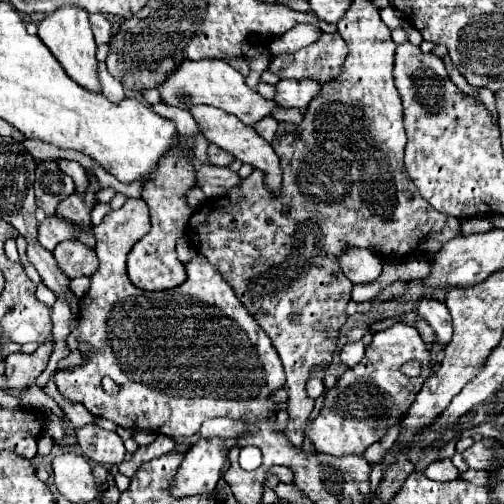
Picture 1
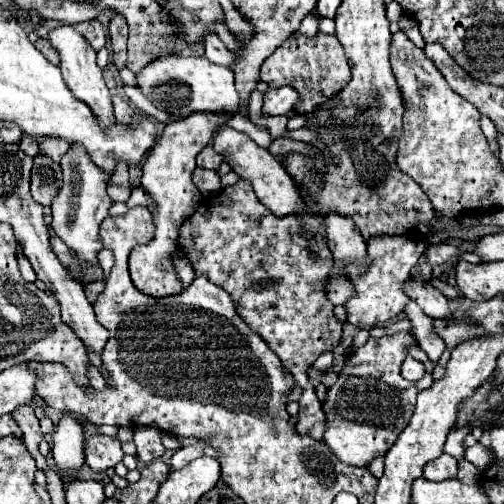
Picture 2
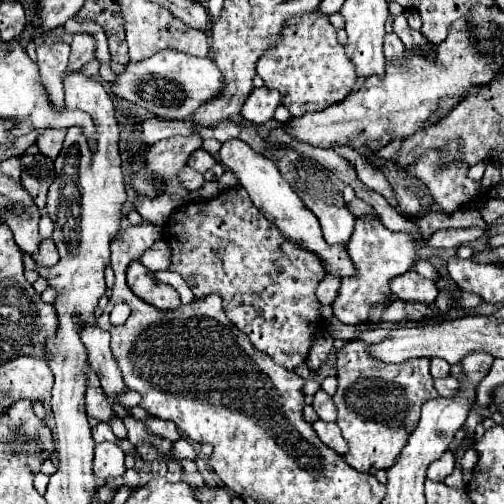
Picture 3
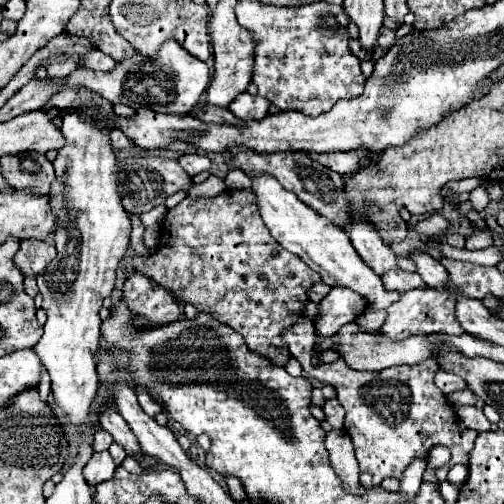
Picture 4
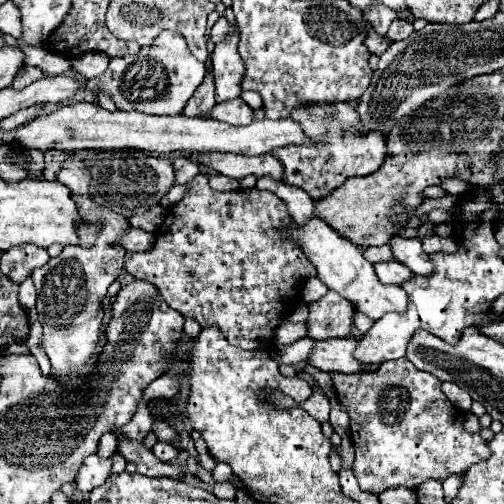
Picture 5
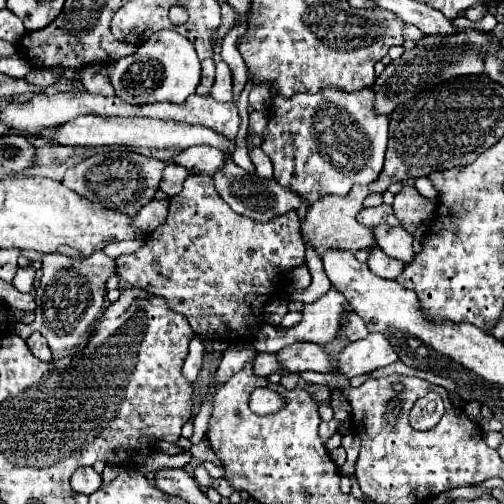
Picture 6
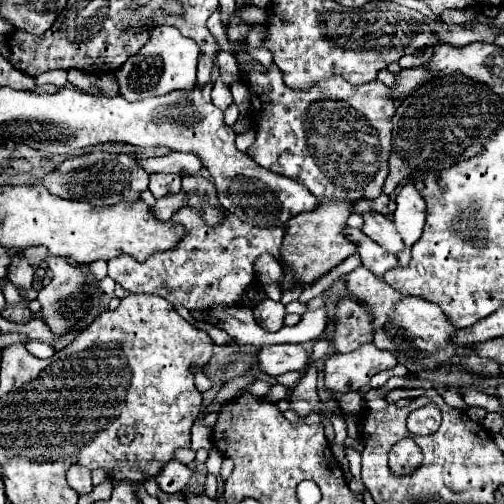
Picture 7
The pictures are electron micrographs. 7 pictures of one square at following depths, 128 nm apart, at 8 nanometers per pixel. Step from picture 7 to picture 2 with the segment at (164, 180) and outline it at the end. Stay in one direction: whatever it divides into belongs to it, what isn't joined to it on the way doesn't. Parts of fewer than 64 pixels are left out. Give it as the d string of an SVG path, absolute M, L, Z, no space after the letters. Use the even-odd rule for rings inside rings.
M210 144L198 154L198 158L196 158L196 162L198 162L198 166L202 166L202 168L208 168L208 170L218 170L220 168L220 164L224 162L224 156L220 156Z

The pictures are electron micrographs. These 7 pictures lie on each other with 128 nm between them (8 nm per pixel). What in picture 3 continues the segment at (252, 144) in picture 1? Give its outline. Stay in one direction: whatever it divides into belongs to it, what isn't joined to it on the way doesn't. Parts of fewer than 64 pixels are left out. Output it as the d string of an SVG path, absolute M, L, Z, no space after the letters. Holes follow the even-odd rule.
M232 138L228 142L222 144L220 152L218 152L222 164L236 174L238 182L242 188L246 188L246 192L250 194L252 202L256 204L256 208L272 222L276 224L284 236L300 246L306 246L308 250L316 252L322 260L328 272L338 274L338 276L350 276L352 274L352 262L348 260L348 252L346 248L332 248L330 244L324 244L322 232L320 232L320 224L316 220L316 216L304 208L304 202L300 200L300 196L296 196L296 192L292 190L292 186L282 178L282 174L278 172L276 164L272 160L268 160L266 156L254 152L246 142L242 142L240 138Z

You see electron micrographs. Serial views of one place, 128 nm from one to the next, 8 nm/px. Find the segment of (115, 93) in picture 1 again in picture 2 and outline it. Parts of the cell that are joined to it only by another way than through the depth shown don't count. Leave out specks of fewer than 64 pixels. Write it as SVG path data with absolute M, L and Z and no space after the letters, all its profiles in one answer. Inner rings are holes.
M112 96L112 104L114 104L114 114L120 122L128 122L134 116L134 110L120 96Z

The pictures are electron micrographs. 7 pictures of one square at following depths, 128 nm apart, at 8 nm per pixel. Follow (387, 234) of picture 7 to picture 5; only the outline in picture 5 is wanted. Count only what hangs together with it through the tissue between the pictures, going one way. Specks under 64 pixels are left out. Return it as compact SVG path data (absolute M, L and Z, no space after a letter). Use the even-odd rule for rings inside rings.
M396 236L396 238L390 240L390 246L392 246L392 252L394 252L394 258L398 262L402 262L404 266L408 266L414 274L430 276L434 272L432 260L422 250L418 238L400 238L400 236Z

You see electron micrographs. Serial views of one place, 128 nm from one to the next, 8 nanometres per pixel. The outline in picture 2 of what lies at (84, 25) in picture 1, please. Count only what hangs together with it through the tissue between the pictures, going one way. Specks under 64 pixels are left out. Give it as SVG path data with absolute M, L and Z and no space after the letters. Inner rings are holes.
M62 24L58 28L52 28L48 32L48 40L54 46L54 50L60 56L60 70L64 76L66 86L72 90L72 94L76 98L80 98L82 102L86 102L88 106L92 106L92 110L96 110L96 116L100 120L100 124L104 124L104 128L108 124L114 122L114 112L112 112L112 100L110 100L110 92L104 84L102 78L102 70L96 64L96 52L90 46L88 40L84 40L84 36L72 26L72 24Z

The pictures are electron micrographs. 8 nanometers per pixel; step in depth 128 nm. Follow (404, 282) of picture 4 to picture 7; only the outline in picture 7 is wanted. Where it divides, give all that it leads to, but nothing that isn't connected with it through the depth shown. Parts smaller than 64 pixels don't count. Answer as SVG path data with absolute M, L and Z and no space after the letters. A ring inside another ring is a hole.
M348 228L348 236L352 236L352 240L356 240L358 244L358 254L362 258L362 264L374 272L376 276L384 276L388 270L398 266L398 258L390 252L386 252L382 246L378 246L372 238L368 238L366 234L362 234L362 230L354 230Z

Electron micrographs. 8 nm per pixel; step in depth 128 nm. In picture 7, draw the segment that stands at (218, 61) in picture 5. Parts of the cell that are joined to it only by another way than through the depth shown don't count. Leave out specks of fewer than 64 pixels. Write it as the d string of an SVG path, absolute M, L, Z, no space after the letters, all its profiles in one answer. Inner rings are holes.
M218 78L218 80L214 82L214 88L212 88L212 102L214 102L218 108L222 108L222 110L226 110L226 108L232 104L230 86L226 86L222 78Z

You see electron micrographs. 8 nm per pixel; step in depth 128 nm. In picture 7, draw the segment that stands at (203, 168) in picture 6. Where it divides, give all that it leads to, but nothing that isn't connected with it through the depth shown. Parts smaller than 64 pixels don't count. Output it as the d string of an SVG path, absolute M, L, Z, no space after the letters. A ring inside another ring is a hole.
M170 152L160 158L148 158L148 160L138 160L138 164L148 170L150 174L154 172L174 172L180 176L194 176L198 174L204 164L202 158L196 154L186 154L186 152Z

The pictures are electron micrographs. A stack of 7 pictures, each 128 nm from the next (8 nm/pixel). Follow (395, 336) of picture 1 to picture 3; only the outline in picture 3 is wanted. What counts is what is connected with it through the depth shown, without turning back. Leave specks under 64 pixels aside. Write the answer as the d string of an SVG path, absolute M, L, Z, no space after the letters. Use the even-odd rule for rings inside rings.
M350 342L336 354L338 390L332 400L338 408L336 424L348 444L344 460L356 470L372 474L378 468L390 468L396 462L396 456L402 452L412 428L416 428L420 404L428 398L436 398L438 392L432 386L428 358L384 364L368 352L368 346L368 342Z

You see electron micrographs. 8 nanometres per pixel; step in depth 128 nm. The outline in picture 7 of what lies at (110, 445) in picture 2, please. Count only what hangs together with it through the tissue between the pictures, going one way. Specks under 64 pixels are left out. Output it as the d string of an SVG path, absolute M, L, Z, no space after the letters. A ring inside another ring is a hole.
M72 466L68 470L68 476L66 476L68 484L78 492L78 494L88 494L94 486L92 486L92 480L90 480L90 470L84 468L84 466Z

